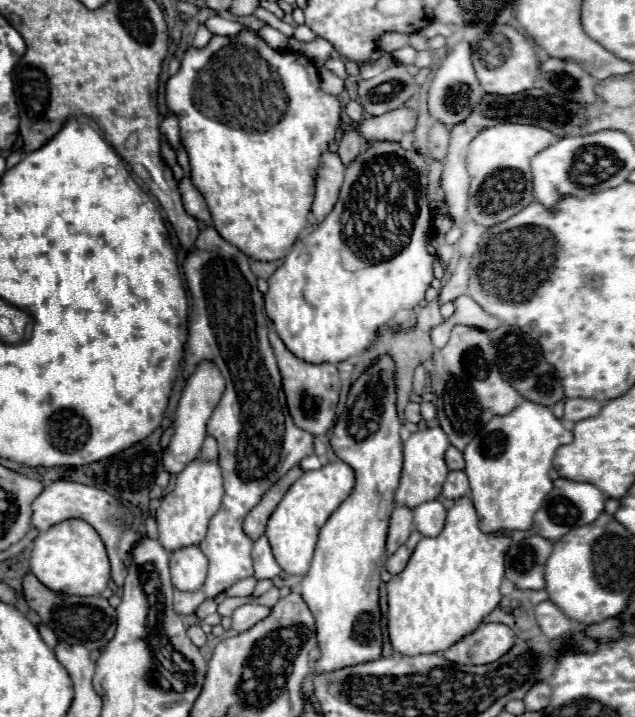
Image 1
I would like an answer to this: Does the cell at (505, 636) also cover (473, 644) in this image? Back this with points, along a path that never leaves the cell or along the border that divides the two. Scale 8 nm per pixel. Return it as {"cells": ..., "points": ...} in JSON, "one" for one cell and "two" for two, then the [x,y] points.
{"cells":"one","points":[[501,644]]}

